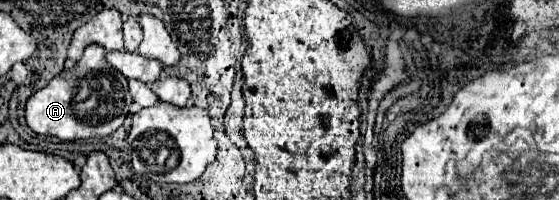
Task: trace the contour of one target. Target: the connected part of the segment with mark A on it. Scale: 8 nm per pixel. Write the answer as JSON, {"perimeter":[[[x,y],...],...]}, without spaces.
{"perimeter":[[[95,43],[83,51],[83,57],[71,69],[63,69],[47,87],[27,99],[25,121],[35,133],[53,135],[63,141],[105,137],[123,125],[131,101],[127,79],[105,61],[105,49]]]}

